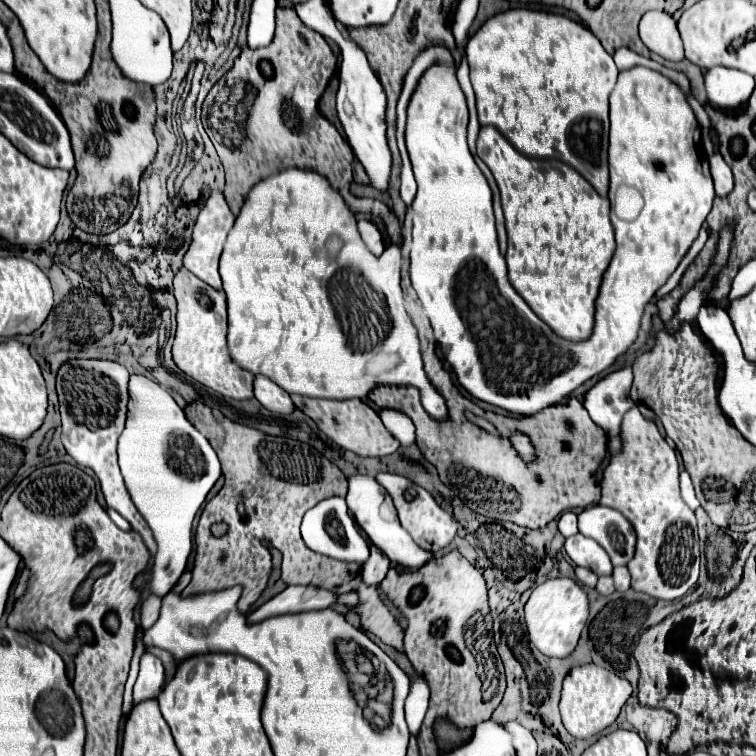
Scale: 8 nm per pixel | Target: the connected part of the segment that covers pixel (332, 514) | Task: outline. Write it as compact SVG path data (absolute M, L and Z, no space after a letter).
M342 496L326 498L326 500L318 502L312 510L306 512L306 516L302 520L302 538L304 538L304 542L310 550L314 550L318 554L324 554L324 556L330 556L330 558L336 558L336 560L366 564L366 560L370 556L368 542L358 532L352 516L348 514L346 500Z

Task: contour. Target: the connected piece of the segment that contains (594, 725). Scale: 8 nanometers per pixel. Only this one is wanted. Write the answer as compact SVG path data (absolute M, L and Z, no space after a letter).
M584 664L572 668L564 678L562 700L560 700L560 714L562 714L564 728L574 738L592 738L594 734L602 732L618 718L620 708L626 704L630 694L632 694L630 682L618 678L606 668L600 668L596 664Z

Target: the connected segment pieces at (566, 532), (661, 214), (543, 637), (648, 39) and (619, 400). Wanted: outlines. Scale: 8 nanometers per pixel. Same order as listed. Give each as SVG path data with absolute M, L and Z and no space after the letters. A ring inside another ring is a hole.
M564 512L560 516L560 520L558 520L558 530L566 538L568 536L574 536L578 532L578 528L576 528L576 514L574 512Z
M444 64L428 68L412 94L406 124L406 146L418 182L418 194L412 202L414 230L410 250L410 280L424 308L424 314L432 324L444 360L454 370L460 386L482 402L500 406L512 414L532 416L560 402L568 392L590 380L594 374L606 370L620 354L624 354L636 342L640 318L646 304L676 270L712 210L712 202L716 198L714 182L702 148L700 124L694 116L686 92L670 78L652 68L634 66L630 70L622 70L616 88L610 94L608 148L612 206L610 218L616 230L618 248L602 280L596 306L594 334L586 342L568 342L556 336L550 326L546 326L526 306L526 302L508 282L506 262L500 254L496 240L492 192L482 170L476 166L468 150L466 124L468 108L456 80L456 68L448 68ZM620 189L643 197L644 205L640 216L623 219L616 214L615 197Z
M554 578L536 586L524 606L530 642L546 656L566 658L576 648L580 632L588 618L586 592L572 578Z
M660 10L646 12L640 20L640 38L652 52L662 56L664 60L672 62L684 60L682 40L676 22L670 14Z
M624 366L598 380L584 394L584 406L590 418L610 436L620 432L622 416L626 414L626 410L634 406L634 402L628 396L630 384L632 384L632 368Z

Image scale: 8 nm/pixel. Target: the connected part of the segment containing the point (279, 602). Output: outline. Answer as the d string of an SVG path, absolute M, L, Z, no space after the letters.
M288 586L284 592L262 604L258 610L248 614L248 622L260 622L268 616L278 614L290 614L290 612L306 612L306 610L324 610L332 606L346 606L356 608L360 604L360 598L356 592L346 594L334 594L330 590L318 588L318 586Z

